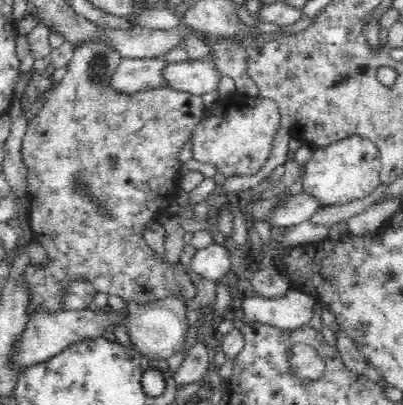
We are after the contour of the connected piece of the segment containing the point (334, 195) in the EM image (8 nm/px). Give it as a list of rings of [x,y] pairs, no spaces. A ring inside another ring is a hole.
[[[357,134],[351,135],[325,148],[318,148],[304,163],[305,190],[319,197],[323,206],[334,204],[347,204],[351,200],[369,196],[380,182],[380,168],[382,165],[381,151],[377,143]]]

